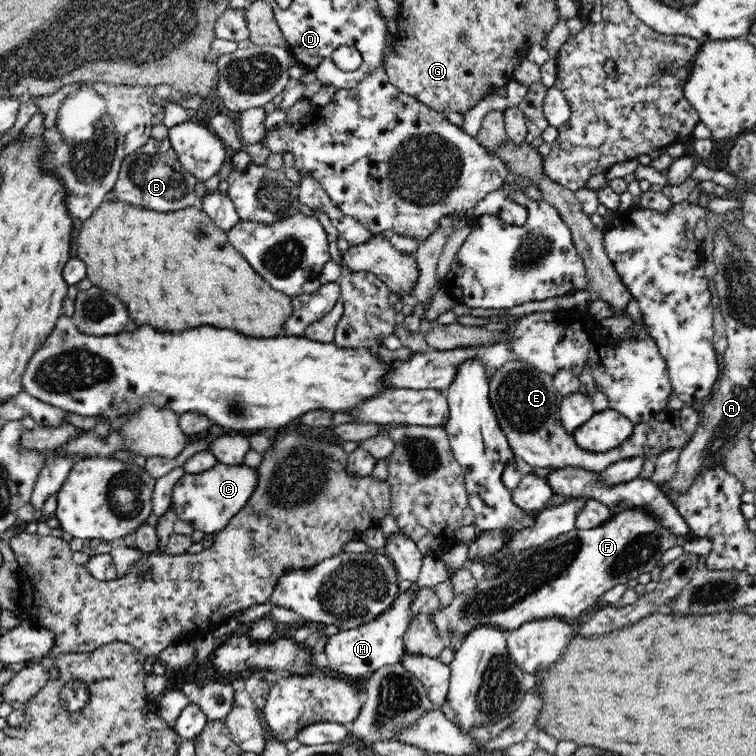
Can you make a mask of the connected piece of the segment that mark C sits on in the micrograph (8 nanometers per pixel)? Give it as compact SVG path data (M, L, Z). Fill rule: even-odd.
M219 463L201 474L185 473L174 484L171 506L179 519L186 521L196 531L216 534L225 530L226 526L229 526L229 520L243 510L255 492L256 485L258 485L256 468Z

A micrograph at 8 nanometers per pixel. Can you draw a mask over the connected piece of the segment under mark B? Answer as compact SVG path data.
M168 138L150 139L122 160L114 189L117 200L146 210L170 213L196 204L196 184L198 179L182 166Z

